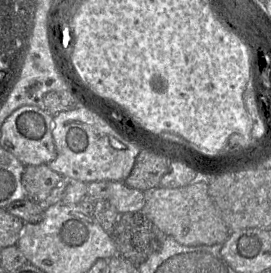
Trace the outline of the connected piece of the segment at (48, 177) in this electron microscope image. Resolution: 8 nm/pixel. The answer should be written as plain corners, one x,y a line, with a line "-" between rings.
47,164
26,166
22,174
22,184
26,192
25,199
44,204
61,178
62,176
49,168

